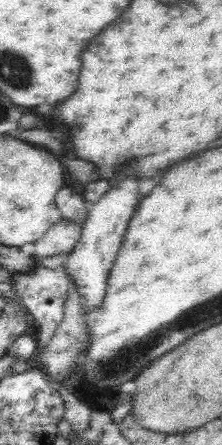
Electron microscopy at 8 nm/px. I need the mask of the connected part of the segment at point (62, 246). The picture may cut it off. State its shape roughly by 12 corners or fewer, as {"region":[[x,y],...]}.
{"region":[[59,220],[34,243],[34,258],[69,254],[82,226]]}

